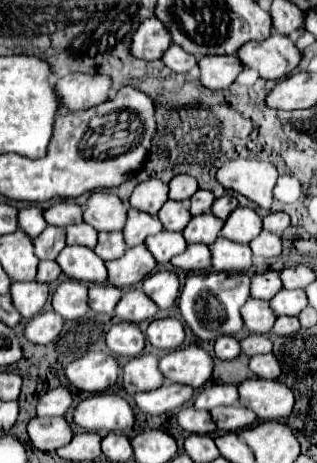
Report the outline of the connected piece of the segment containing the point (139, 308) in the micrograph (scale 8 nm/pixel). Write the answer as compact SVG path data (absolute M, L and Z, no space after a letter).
M129 288L123 298L119 300L117 308L115 308L115 316L123 322L143 322L143 320L149 320L157 314L157 308L155 304L145 296L143 290L139 288Z

